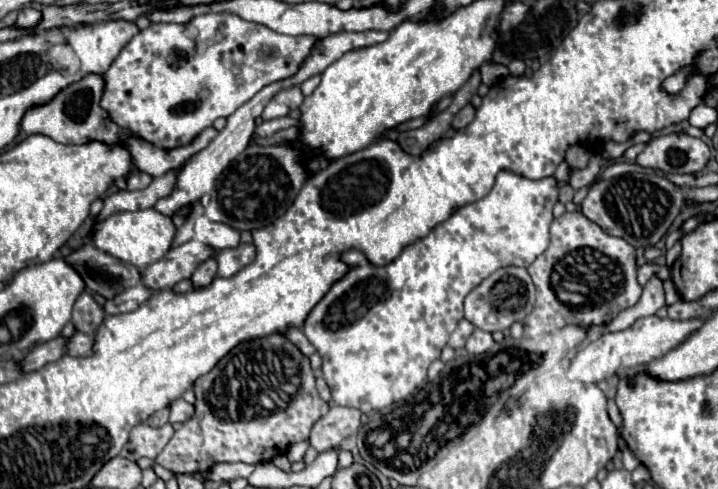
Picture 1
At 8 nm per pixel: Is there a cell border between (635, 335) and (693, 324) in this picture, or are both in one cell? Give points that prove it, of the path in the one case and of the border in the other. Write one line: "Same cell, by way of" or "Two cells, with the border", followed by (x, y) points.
Same cell, by way of (664, 330)

